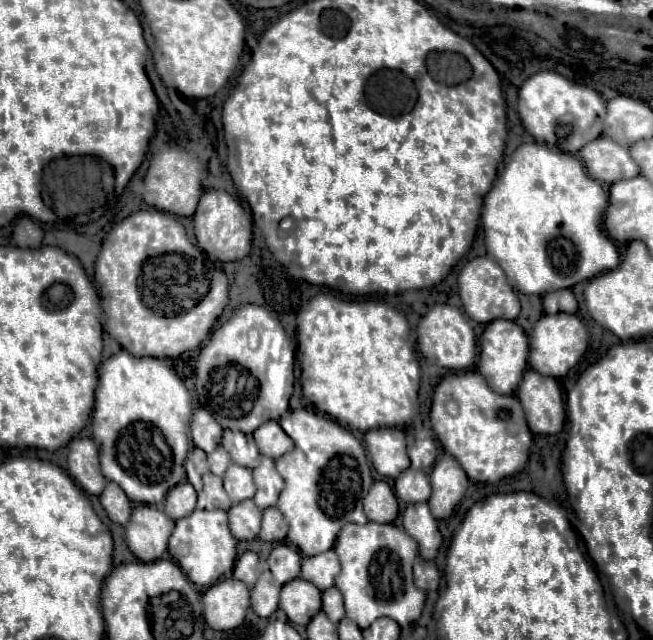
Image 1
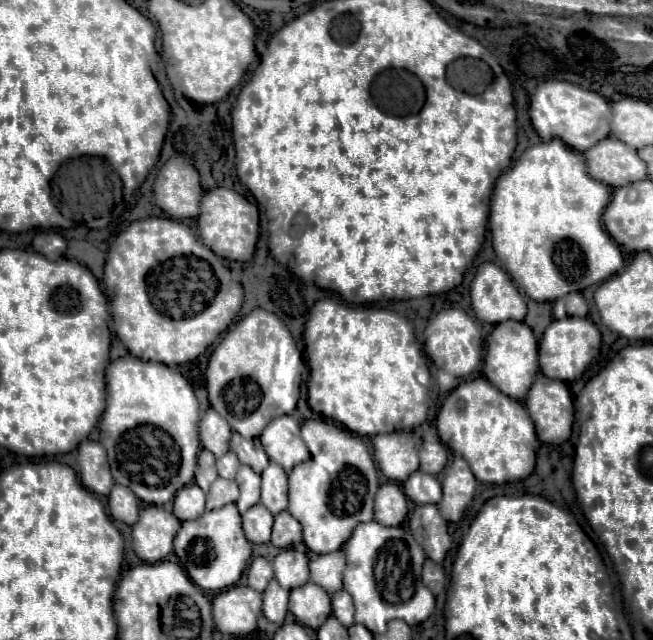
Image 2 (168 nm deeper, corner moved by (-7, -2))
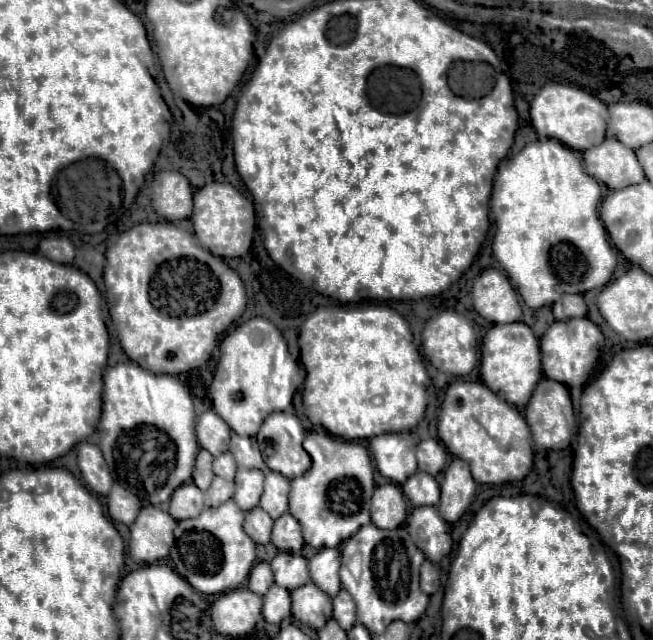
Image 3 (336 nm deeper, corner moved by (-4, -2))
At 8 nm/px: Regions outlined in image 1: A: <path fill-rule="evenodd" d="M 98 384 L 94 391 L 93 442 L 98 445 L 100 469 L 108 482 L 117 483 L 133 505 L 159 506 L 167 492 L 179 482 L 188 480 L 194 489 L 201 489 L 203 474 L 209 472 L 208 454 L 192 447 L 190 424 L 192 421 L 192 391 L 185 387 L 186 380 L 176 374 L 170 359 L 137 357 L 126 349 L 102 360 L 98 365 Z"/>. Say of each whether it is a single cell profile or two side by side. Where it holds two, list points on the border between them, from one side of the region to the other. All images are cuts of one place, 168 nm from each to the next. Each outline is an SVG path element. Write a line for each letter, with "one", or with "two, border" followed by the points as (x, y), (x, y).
A: two, border (191, 445), (183, 461), (186, 479)

